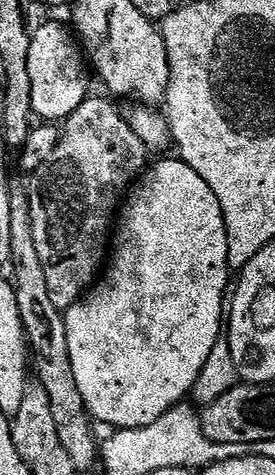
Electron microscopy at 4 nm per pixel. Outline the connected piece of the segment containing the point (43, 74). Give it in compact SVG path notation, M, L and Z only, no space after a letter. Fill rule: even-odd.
M44 23L40 27L40 39L38 35L38 81L32 84L32 113L40 121L67 120L68 116L73 115L90 95L88 75L84 72L84 63L86 67L85 56L78 46L73 32L69 28L68 31L60 23Z

